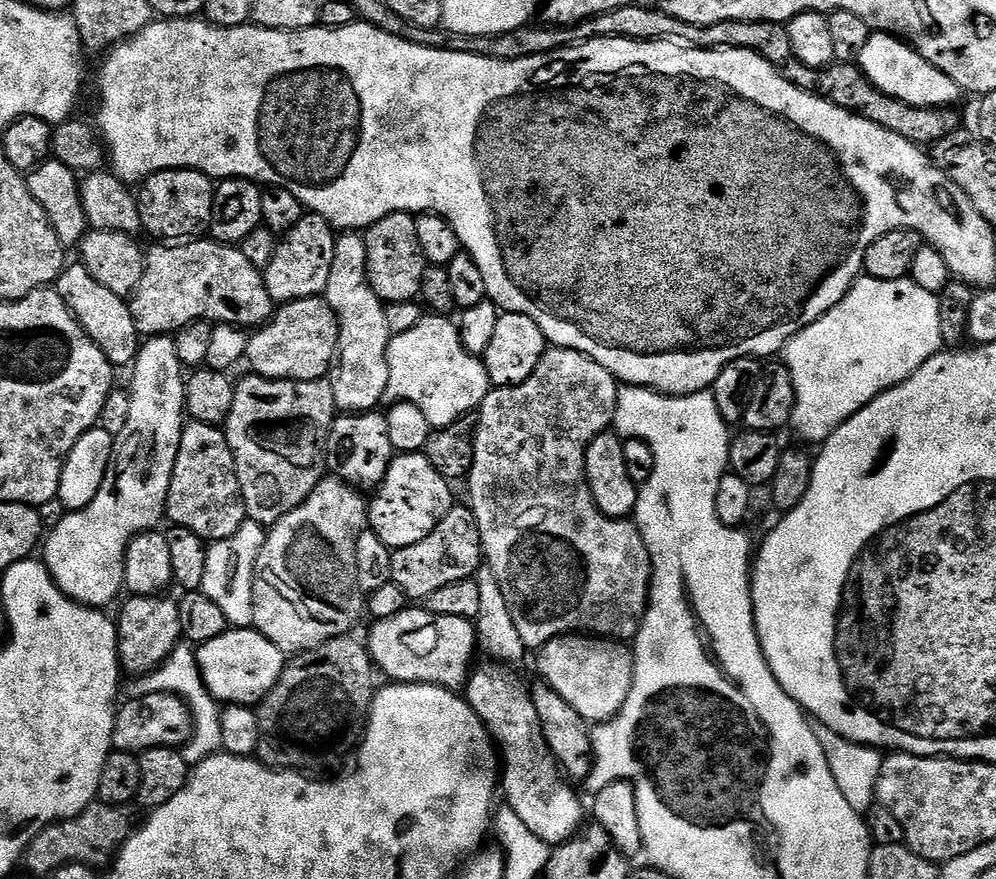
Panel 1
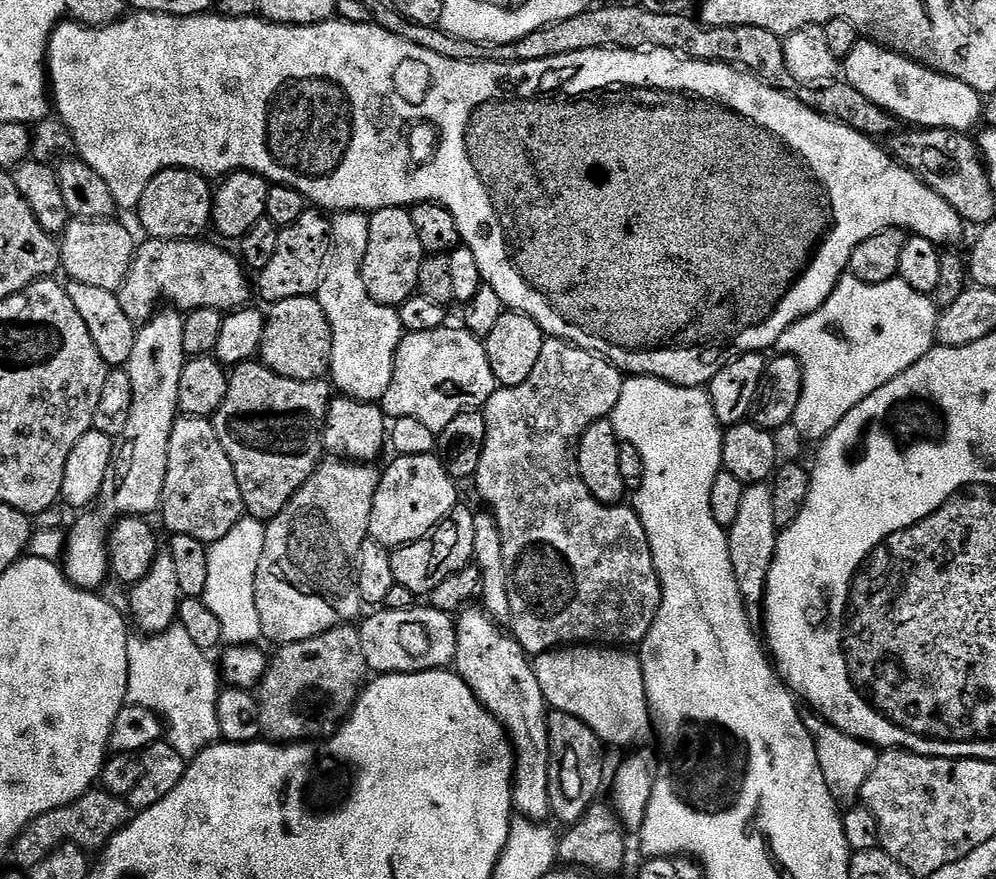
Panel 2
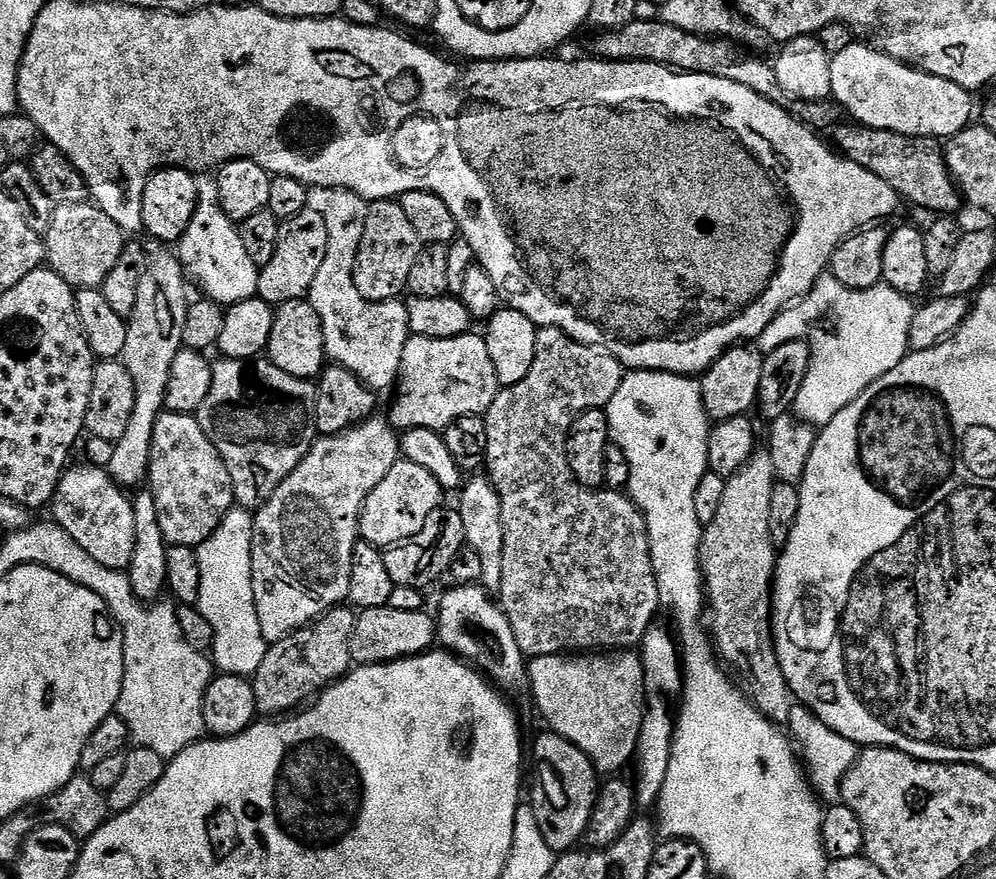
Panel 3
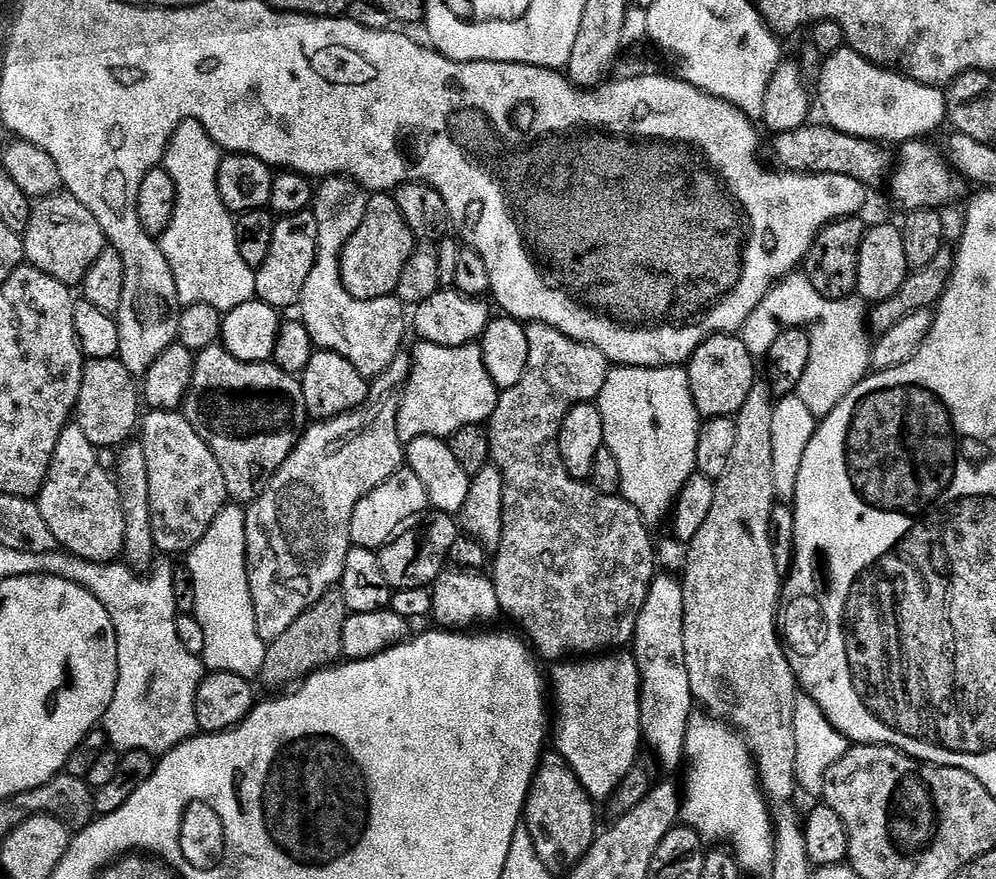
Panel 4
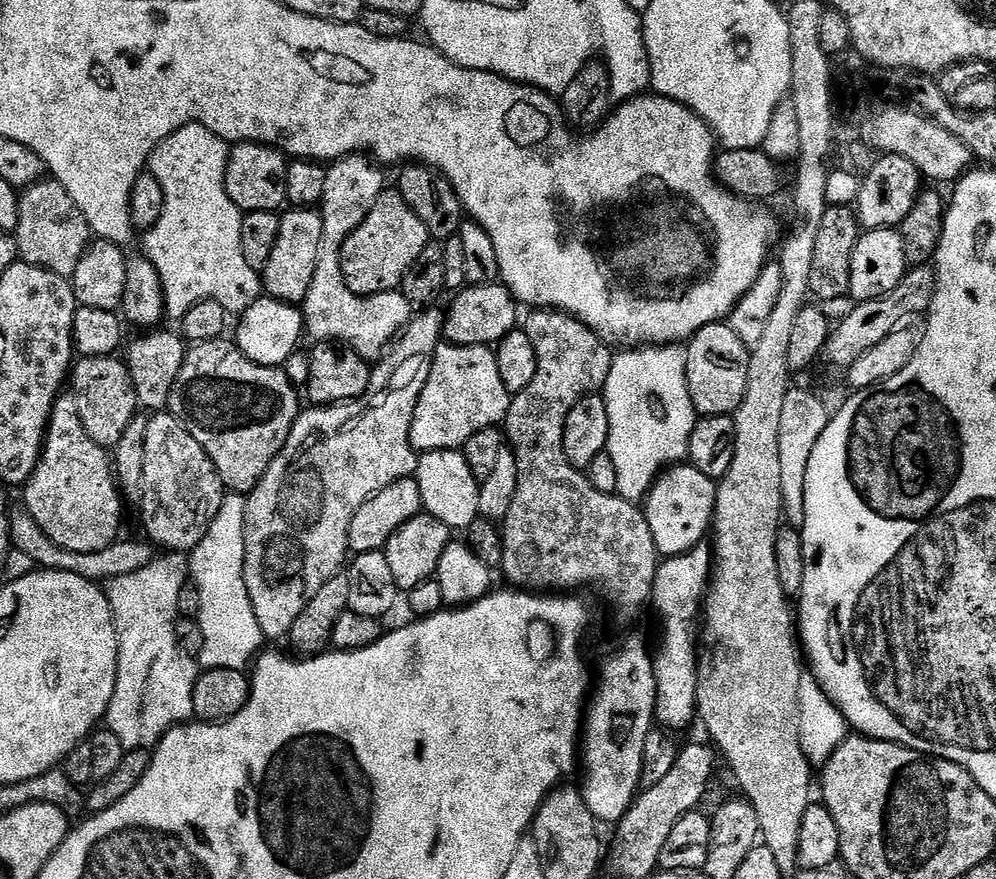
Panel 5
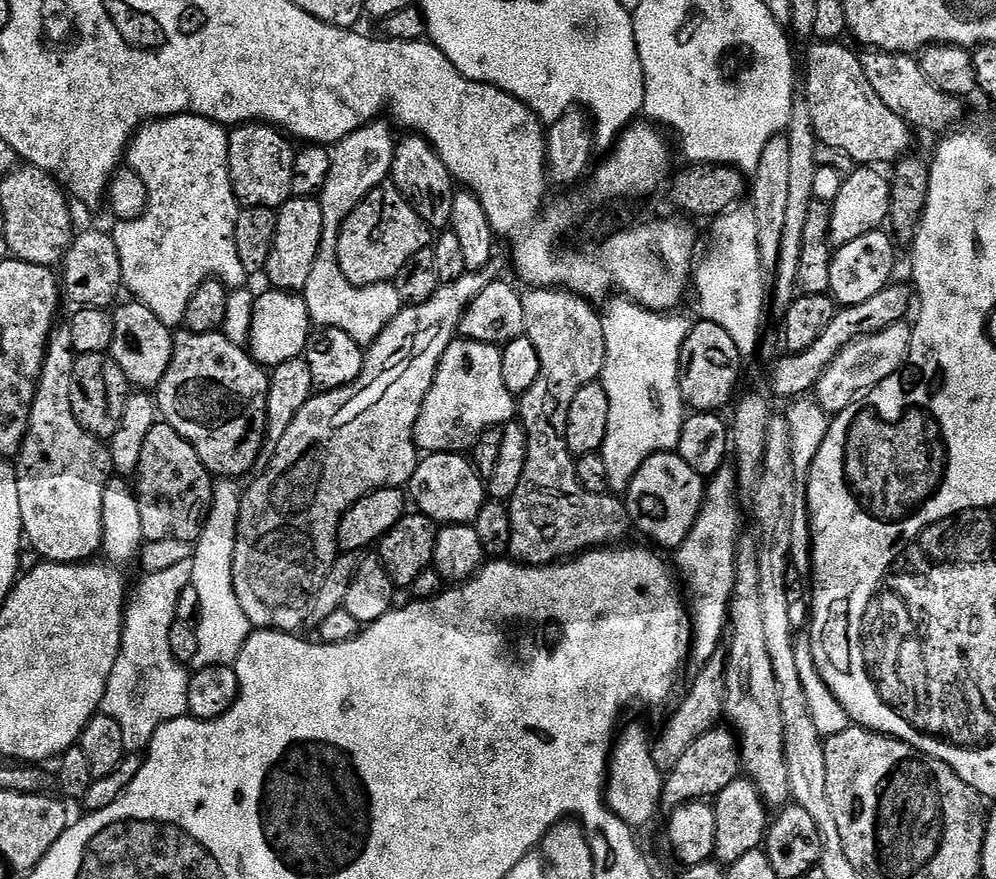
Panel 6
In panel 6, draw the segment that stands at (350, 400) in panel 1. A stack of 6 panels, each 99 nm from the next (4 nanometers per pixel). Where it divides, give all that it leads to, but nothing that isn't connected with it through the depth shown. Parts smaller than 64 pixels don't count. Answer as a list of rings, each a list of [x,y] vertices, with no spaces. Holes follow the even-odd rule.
[[[373,122],[354,130],[354,134],[342,138],[331,149],[330,174],[318,197],[324,219],[322,246],[318,250],[318,258],[314,258],[314,270],[310,270],[310,279],[302,293],[313,325],[342,330],[361,346],[373,344],[402,307],[395,283],[375,284],[365,288],[354,286],[342,274],[336,257],[336,243],[342,222],[350,218],[350,214],[362,202],[362,198],[370,194],[370,190],[385,183],[392,175],[396,140],[391,130],[379,123]]]

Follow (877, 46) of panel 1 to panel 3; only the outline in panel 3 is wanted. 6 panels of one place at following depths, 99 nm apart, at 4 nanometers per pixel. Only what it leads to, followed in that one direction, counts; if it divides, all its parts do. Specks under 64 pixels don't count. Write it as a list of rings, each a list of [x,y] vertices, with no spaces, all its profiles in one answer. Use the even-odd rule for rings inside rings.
[[[854,42],[832,58],[833,99],[852,114],[851,119],[866,128],[890,130],[907,136],[932,136],[948,140],[973,121],[971,91],[926,74],[890,58],[878,48]]]

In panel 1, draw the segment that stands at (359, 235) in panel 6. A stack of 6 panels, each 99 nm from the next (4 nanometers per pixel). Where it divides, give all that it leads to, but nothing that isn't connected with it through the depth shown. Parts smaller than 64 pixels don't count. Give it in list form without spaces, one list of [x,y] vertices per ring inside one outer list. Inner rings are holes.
[[[395,212],[382,218],[363,233],[366,242],[368,284],[380,300],[391,304],[405,304],[420,296],[426,261],[418,240],[416,216],[410,212]]]

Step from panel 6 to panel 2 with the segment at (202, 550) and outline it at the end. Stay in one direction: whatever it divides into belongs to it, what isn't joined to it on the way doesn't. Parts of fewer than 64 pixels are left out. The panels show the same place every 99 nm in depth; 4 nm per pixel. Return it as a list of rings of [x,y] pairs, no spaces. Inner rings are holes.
[[[245,518],[237,522],[234,530],[230,530],[230,534],[226,534],[226,538],[218,538],[218,542],[214,542],[208,548],[209,565],[202,599],[210,610],[210,614],[214,614],[214,618],[218,618],[218,626],[222,626],[222,634],[224,635],[223,643],[228,646],[255,645],[256,639],[259,641],[264,634],[256,605],[256,575],[258,574],[258,562],[262,562],[265,527],[265,521]]]

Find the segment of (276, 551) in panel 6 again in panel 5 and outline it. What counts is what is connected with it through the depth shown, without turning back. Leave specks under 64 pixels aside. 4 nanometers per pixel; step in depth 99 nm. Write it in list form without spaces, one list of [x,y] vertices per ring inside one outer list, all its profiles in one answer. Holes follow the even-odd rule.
[[[433,306],[408,321],[408,327],[375,365],[367,396],[346,404],[312,406],[301,411],[286,446],[270,462],[270,470],[266,470],[255,490],[247,493],[244,581],[250,606],[254,606],[254,618],[258,618],[258,626],[262,626],[262,634],[269,641],[287,637],[314,594],[345,567],[350,556],[348,531],[356,511],[378,490],[415,477],[418,453],[410,446],[410,426],[430,374],[432,356],[444,335],[445,313],[438,309]]]

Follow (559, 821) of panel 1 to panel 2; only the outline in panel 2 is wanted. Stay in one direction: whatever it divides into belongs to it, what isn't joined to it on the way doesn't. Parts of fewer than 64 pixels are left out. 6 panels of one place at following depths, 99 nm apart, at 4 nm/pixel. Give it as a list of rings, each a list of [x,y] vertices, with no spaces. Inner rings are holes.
[[[469,606],[455,617],[456,622],[456,659],[454,661],[454,671],[457,676],[462,678],[462,682],[466,682],[466,686],[470,686],[470,690],[474,694],[474,698],[478,698],[478,702],[497,720],[504,731],[508,733],[508,743],[512,745],[514,753],[514,804],[518,809],[519,815],[528,816],[532,820],[541,822],[547,821],[550,816],[548,807],[548,714],[549,706],[544,700],[542,694],[542,686],[538,686],[538,678],[532,669],[532,660],[527,652],[522,650],[522,646],[515,640],[499,623],[491,618],[480,606]]]

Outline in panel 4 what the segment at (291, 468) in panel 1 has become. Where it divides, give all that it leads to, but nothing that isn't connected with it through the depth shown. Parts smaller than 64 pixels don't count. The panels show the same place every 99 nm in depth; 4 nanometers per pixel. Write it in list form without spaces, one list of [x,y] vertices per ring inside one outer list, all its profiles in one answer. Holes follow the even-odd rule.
[[[213,346],[198,352],[196,365],[194,366],[194,374],[192,375],[192,385],[189,386],[187,395],[184,396],[182,411],[190,422],[190,426],[194,426],[194,430],[198,430],[200,437],[207,442],[214,456],[218,458],[218,464],[222,466],[222,474],[226,478],[226,490],[228,491],[229,497],[241,506],[251,504],[253,500],[258,499],[260,495],[264,493],[264,487],[274,478],[274,474],[282,466],[282,462],[286,462],[286,458],[290,458],[290,454],[298,446],[300,437],[304,435],[305,428],[309,427],[310,424],[306,398],[302,394],[300,380],[297,379],[295,375],[283,372],[282,369],[273,362],[247,364],[231,356],[222,346]]]

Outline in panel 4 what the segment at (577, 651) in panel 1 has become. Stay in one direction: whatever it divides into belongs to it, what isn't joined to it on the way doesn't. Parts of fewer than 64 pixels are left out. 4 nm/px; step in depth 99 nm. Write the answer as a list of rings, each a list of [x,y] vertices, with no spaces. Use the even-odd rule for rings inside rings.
[[[612,650],[607,654],[596,654],[591,658],[576,658],[571,662],[560,662],[550,672],[550,688],[556,691],[554,708],[554,740],[564,760],[572,767],[593,801],[607,801],[615,797],[620,783],[642,752],[640,730],[640,671],[636,659],[628,650]]]

